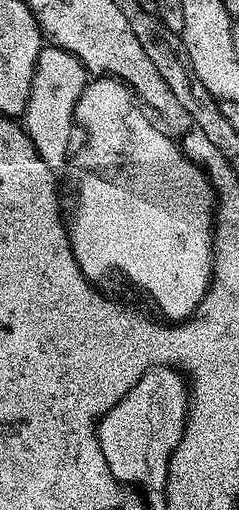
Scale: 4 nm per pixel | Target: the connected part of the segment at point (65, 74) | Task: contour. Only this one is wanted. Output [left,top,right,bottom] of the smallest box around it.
[23,44,89,171]

